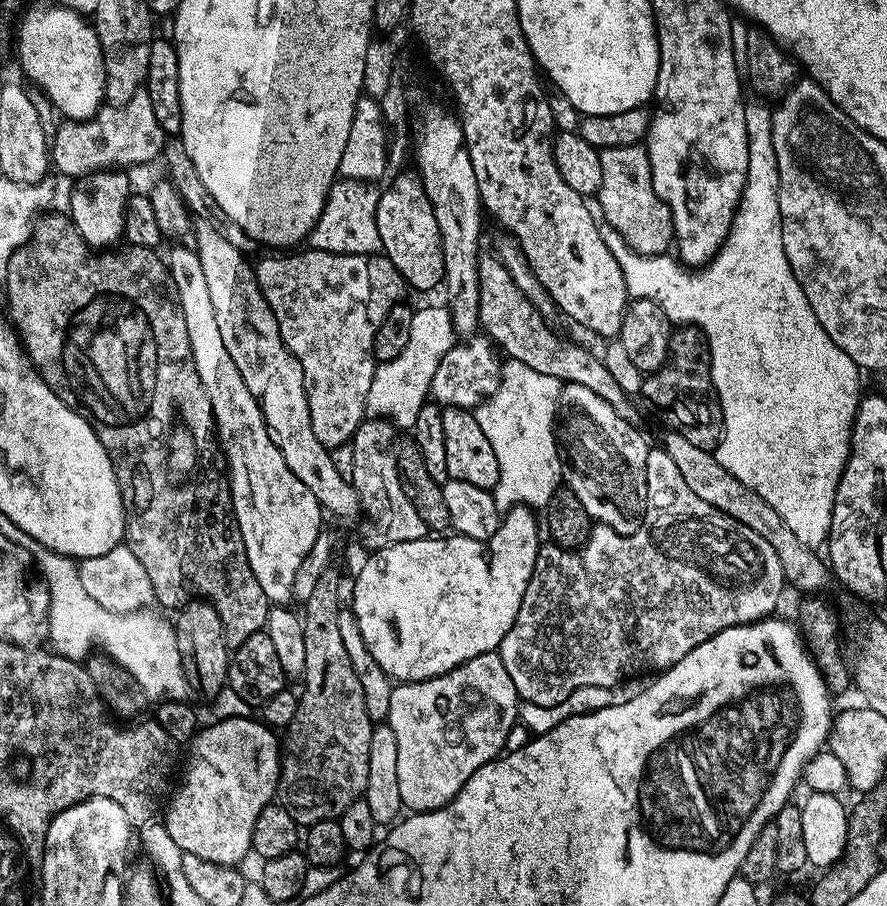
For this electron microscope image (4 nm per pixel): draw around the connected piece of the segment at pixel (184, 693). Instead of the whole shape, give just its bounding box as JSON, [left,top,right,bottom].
[46,556,188,701]

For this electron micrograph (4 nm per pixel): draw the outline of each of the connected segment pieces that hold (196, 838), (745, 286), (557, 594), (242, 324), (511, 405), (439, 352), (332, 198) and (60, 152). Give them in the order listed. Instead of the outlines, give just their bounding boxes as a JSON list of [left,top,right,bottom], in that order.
[[162,715,282,866],[599,102,862,550],[498,446,786,706],[194,219,362,515],[474,360,562,510],[367,307,457,418],[309,178,382,255],[50,90,166,178]]

